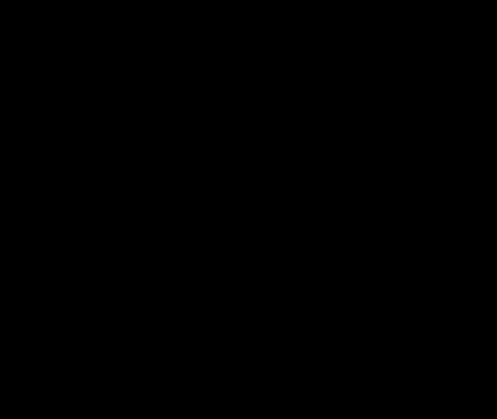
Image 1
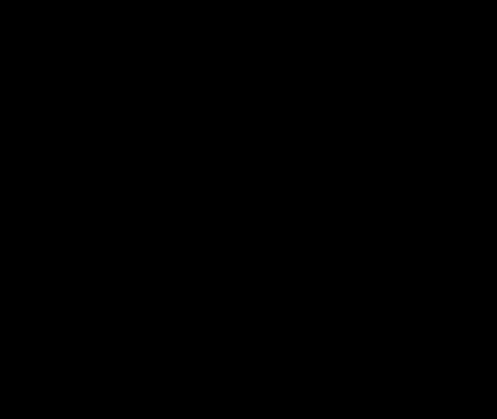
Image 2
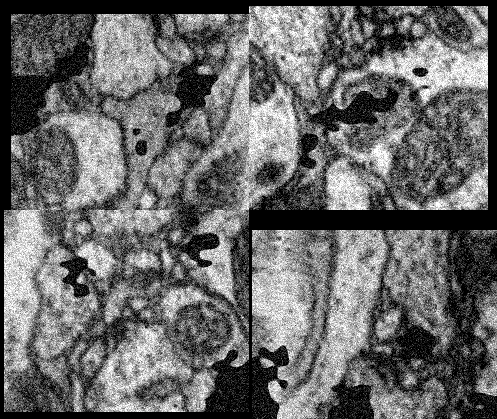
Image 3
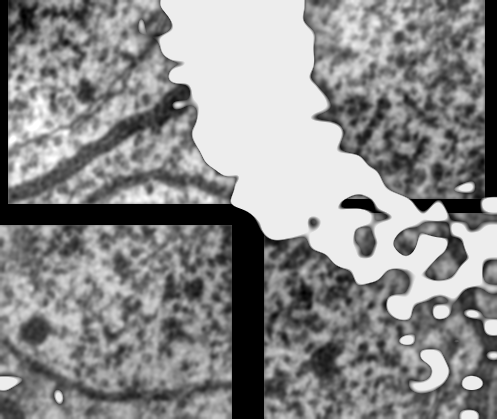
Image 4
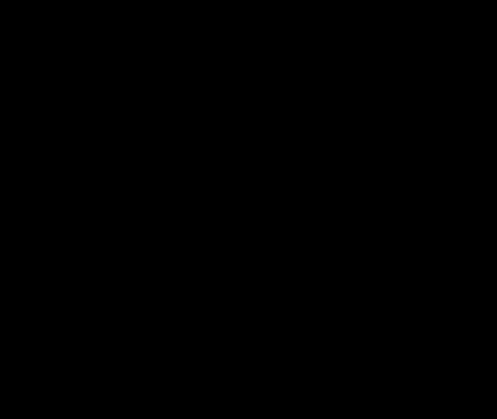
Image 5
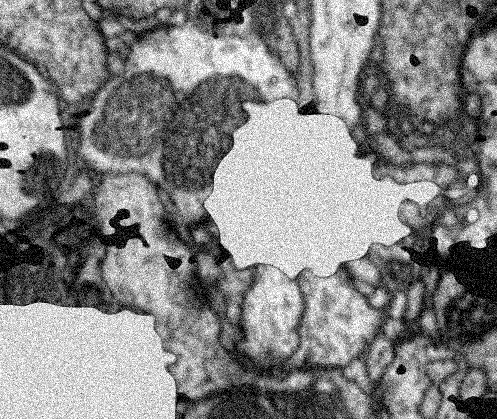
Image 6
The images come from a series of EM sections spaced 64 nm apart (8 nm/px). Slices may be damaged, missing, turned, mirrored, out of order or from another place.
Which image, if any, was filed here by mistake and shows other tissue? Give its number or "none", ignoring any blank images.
4

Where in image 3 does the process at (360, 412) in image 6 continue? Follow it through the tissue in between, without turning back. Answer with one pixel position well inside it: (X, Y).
(58, 370)

